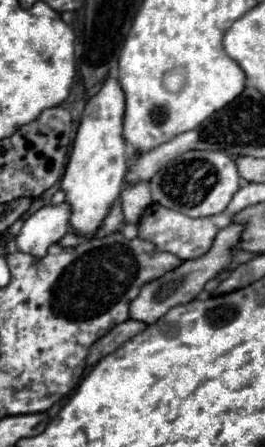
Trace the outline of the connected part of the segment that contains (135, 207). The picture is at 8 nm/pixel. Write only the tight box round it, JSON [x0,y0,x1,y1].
[121,185,151,223]

